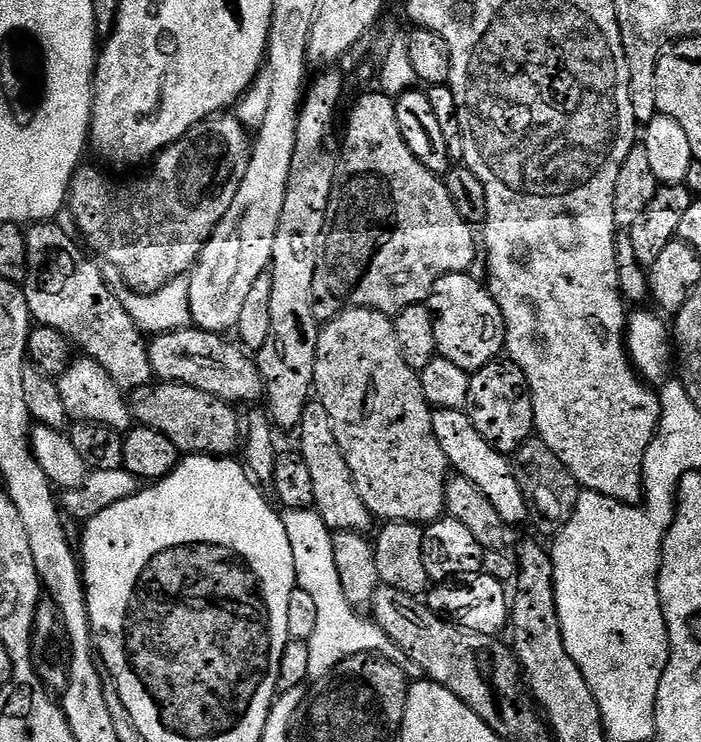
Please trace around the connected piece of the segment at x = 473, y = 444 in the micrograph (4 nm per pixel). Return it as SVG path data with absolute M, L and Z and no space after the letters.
M436 408L432 412L433 434L449 465L465 476L481 492L505 525L520 524L530 516L530 505L520 494L516 474L509 457L493 447L487 435L473 424L463 411L454 408Z

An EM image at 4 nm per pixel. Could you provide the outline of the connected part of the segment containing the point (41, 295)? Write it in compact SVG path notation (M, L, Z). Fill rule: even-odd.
M48 222L33 223L29 227L33 228L24 232L24 245L28 247L28 269L22 281L22 295L29 317L37 325L60 332L76 348L80 347L80 352L96 360L115 385L120 380L140 380L140 376L153 376L147 343L142 342L143 335L124 308L123 301L104 285L103 278L96 273L95 268L72 249L71 240L56 225L44 223Z

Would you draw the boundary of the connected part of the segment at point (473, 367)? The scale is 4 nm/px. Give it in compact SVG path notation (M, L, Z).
M468 272L438 278L428 294L426 307L432 314L436 351L462 371L473 374L495 361L502 352L502 321L487 287Z

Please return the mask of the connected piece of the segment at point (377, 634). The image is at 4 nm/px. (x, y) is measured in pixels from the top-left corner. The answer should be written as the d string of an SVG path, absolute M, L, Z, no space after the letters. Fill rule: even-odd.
M302 507L285 511L282 519L286 526L286 538L290 538L297 585L306 594L310 594L314 601L314 610L320 608L320 632L315 634L320 636L320 648L328 648L328 652L320 652L320 660L328 656L328 660L336 660L340 664L349 656L379 656L381 660L401 665L409 681L421 679L422 673L418 664L410 660L404 650L394 646L391 635L387 631L375 628L370 621L356 616L357 611L346 600L338 570L335 569L333 533L324 525L322 518L315 510Z

